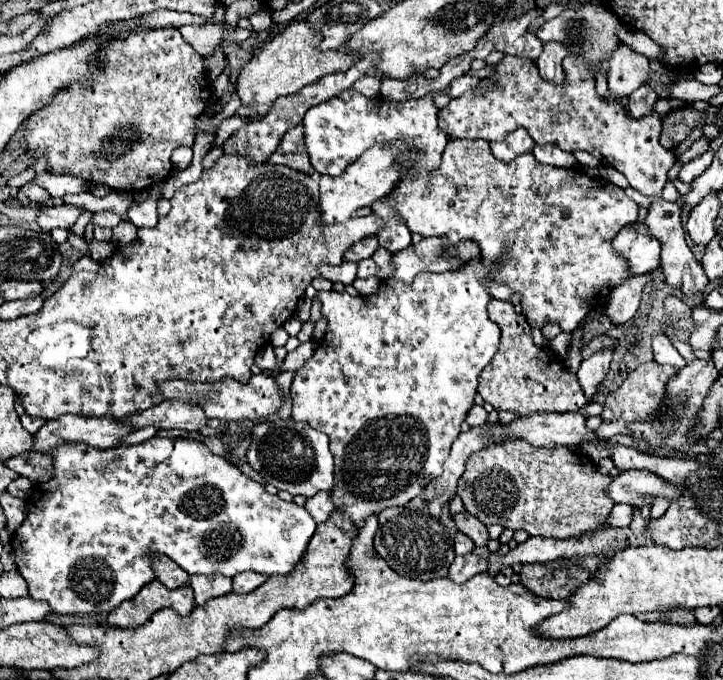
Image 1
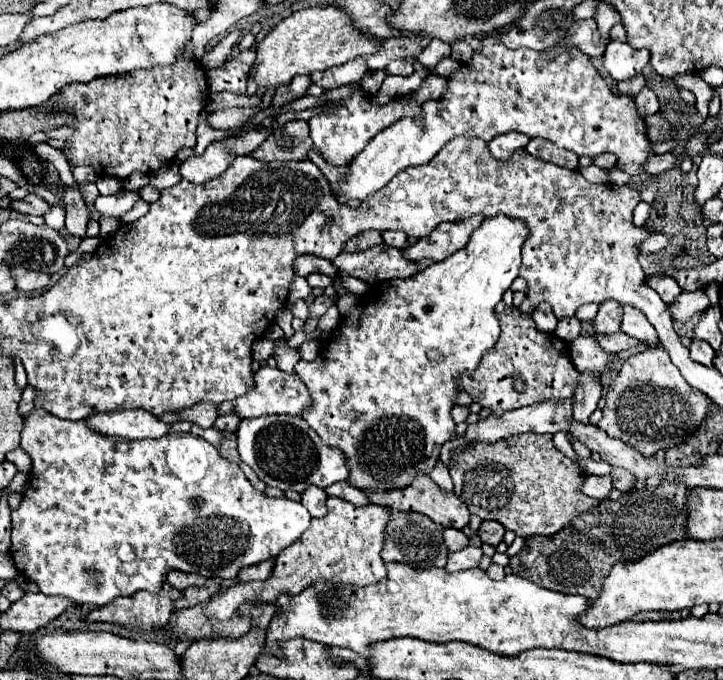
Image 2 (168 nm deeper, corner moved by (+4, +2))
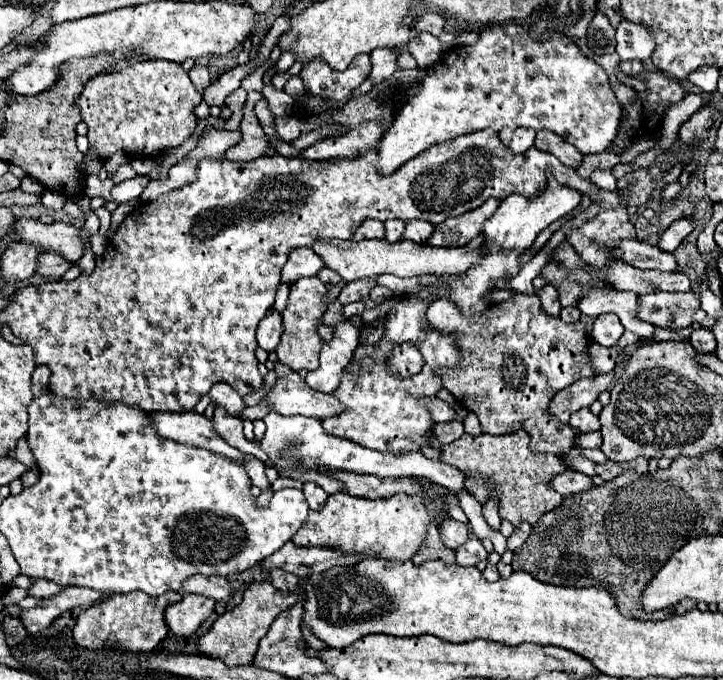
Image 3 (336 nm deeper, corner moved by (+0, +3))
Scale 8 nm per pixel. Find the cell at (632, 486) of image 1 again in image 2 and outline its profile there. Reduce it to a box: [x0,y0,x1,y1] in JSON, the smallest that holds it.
[581,475,613,499]

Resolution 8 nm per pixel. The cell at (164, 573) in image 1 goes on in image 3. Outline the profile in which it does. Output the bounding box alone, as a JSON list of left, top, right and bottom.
[183,576,231,602]

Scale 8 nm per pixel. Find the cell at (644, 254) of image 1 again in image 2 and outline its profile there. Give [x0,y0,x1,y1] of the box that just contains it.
[639,233,669,253]

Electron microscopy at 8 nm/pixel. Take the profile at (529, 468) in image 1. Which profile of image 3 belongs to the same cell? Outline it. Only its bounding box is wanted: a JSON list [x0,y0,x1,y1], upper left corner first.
[441,430,567,528]

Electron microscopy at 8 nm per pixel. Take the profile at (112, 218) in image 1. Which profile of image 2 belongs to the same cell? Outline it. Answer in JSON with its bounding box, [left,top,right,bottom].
[95,189,139,217]

